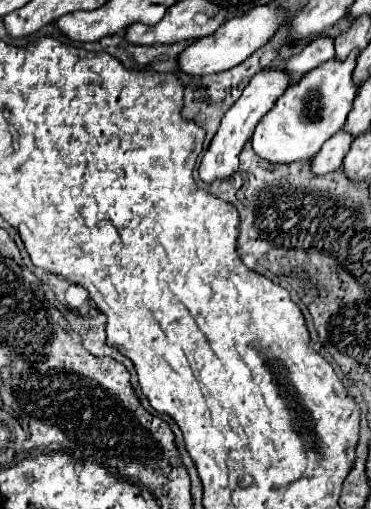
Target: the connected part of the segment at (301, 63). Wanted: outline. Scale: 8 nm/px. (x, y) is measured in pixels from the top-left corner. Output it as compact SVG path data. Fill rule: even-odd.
M318 36L310 44L306 44L302 52L294 54L286 62L286 72L290 72L292 82L296 82L304 72L320 66L320 62L326 62L330 58L334 58L334 40L328 36Z

